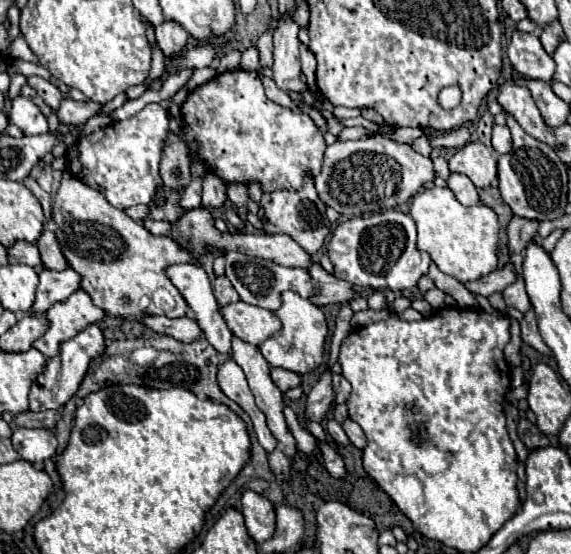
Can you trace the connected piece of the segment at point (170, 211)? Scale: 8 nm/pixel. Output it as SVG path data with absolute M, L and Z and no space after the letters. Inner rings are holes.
M148 104L144 110L134 114L128 120L118 120L106 126L106 130L92 132L82 136L76 146L68 150L68 157L73 157L73 152L82 162L82 182L86 182L90 188L104 194L104 198L118 210L126 210L130 206L148 206L148 218L150 220L168 220L176 222L178 216L184 214L184 208L180 206L180 198L184 194L184 188L166 188L160 178L160 160L162 150L170 132L170 120L168 110L160 104ZM156 192L162 194L162 202L154 206Z

